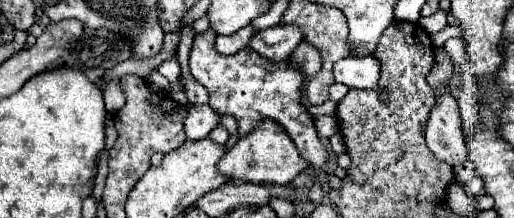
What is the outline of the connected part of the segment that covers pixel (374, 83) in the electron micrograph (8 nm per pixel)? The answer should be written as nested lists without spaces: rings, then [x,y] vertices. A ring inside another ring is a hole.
[[[344,57],[334,65],[338,83],[358,89],[378,89],[380,67],[374,57]]]

